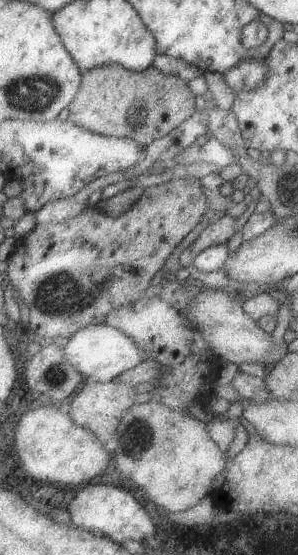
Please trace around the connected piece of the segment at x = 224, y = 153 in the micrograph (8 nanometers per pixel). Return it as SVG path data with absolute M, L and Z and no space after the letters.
M211 137L202 147L192 144L188 150L180 152L176 156L176 160L184 166L197 162L206 162L207 164L214 164L217 169L238 164L238 156L230 148L226 148L217 139Z

